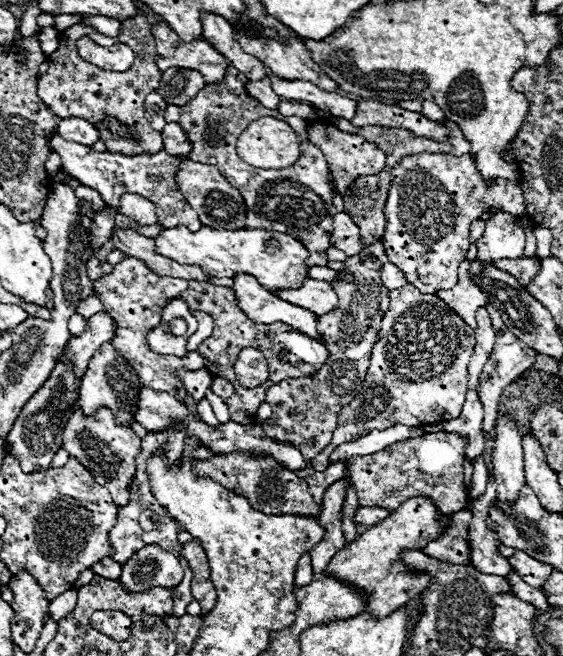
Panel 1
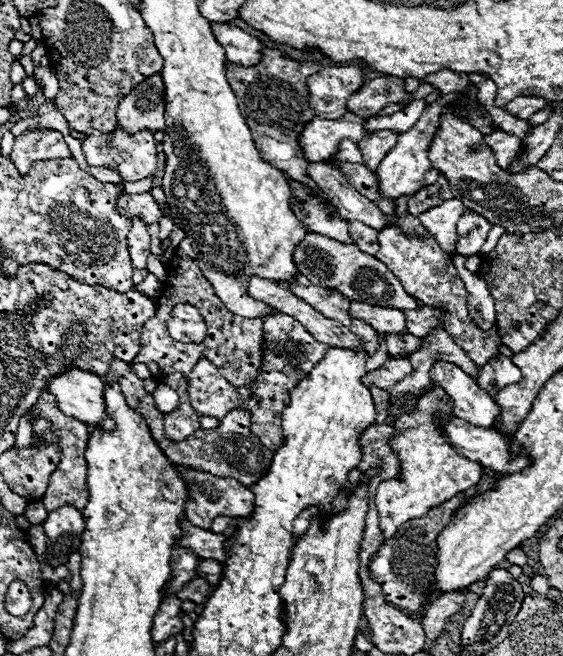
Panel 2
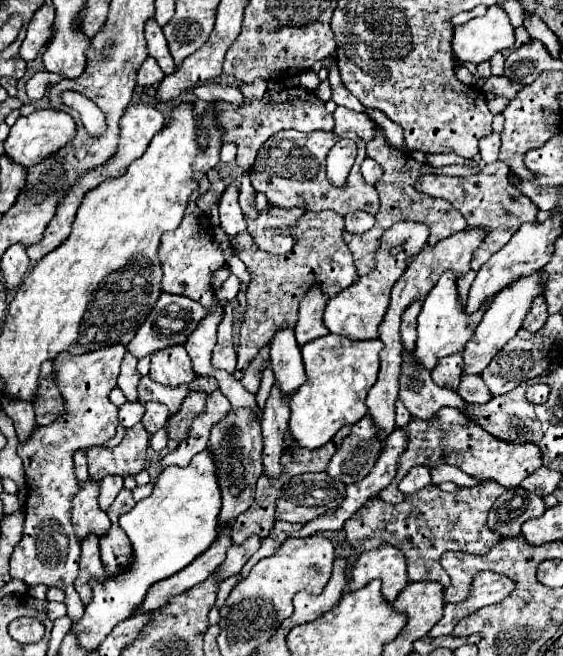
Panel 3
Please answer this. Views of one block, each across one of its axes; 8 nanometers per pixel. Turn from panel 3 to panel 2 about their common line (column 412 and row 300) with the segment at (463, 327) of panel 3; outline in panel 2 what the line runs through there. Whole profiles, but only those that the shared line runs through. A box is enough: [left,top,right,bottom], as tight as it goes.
[350,302,406,334]

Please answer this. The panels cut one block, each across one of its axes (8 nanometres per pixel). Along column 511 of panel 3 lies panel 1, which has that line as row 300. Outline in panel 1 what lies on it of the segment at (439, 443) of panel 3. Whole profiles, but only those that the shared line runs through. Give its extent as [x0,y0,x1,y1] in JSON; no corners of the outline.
[436,260,488,328]

